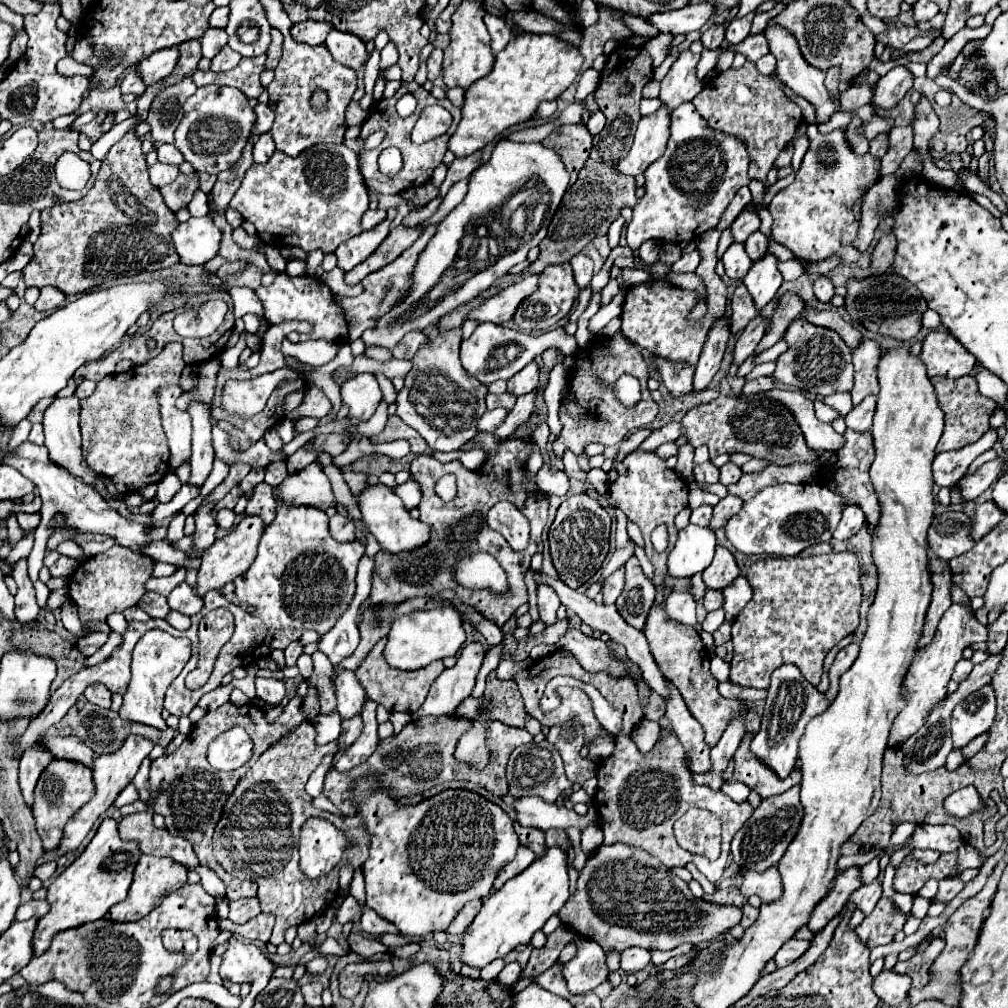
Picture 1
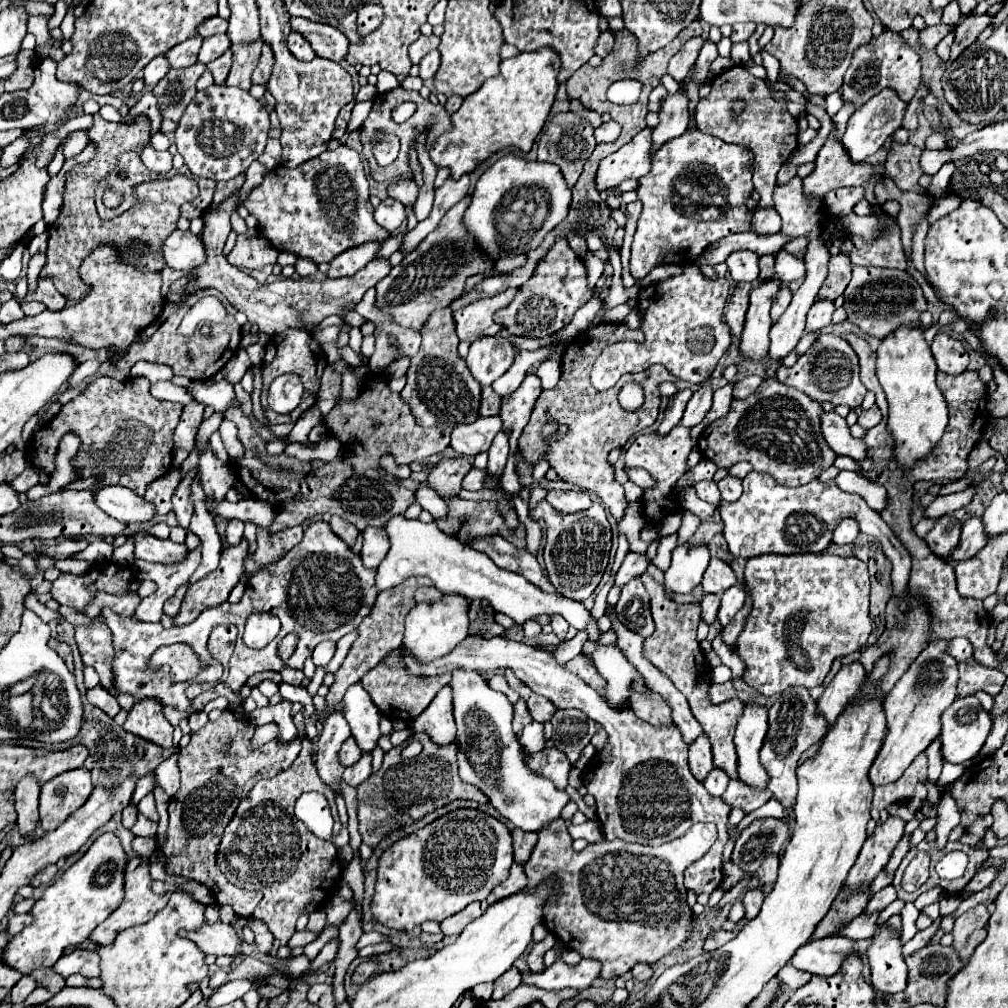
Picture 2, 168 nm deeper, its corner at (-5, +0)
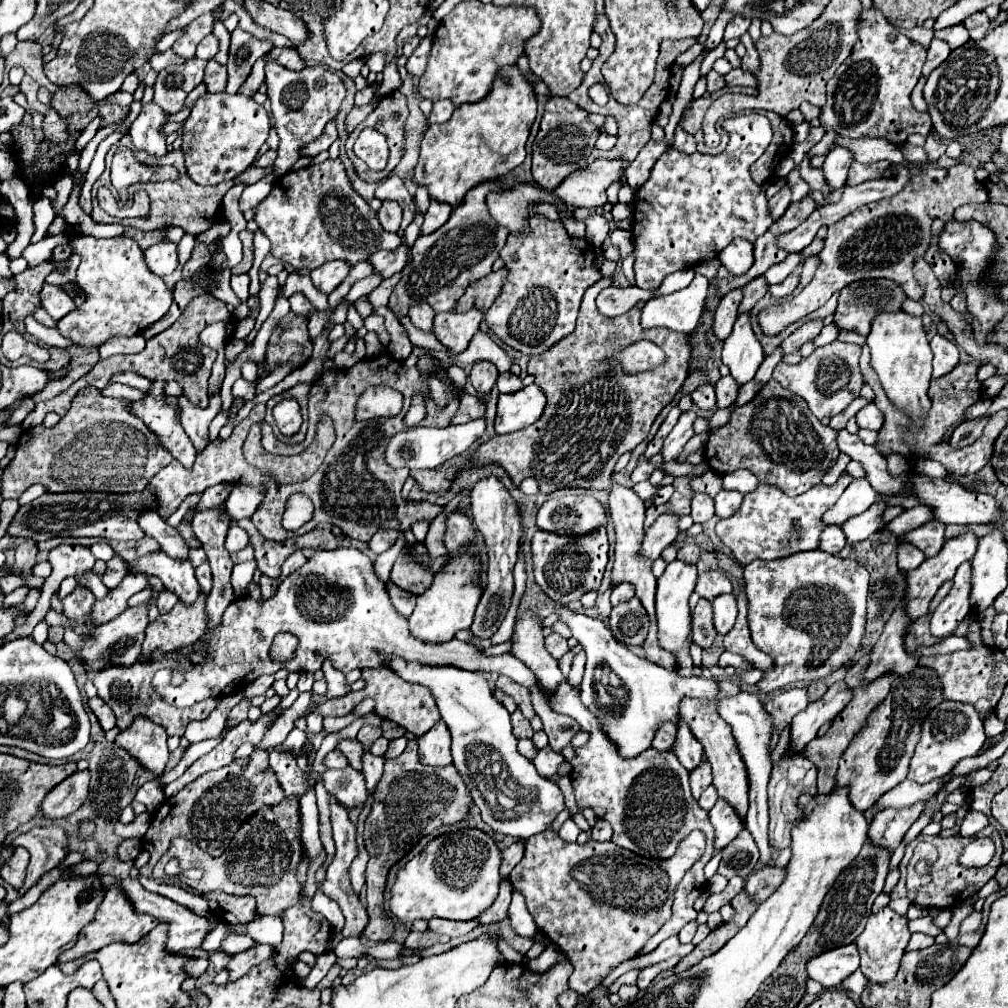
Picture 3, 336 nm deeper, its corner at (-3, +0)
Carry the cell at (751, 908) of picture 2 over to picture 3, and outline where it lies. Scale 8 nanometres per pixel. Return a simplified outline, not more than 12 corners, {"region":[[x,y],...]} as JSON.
{"region":[[761,867],[747,877],[745,893],[763,903],[783,881],[783,869]]}

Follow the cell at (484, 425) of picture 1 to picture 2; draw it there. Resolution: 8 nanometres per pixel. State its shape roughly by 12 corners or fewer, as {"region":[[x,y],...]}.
{"region":[[499,417],[453,429],[451,447],[475,457],[501,431]]}

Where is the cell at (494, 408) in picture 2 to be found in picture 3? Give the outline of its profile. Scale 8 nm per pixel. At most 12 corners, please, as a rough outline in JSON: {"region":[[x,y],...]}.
{"region":[[479,395],[461,397],[455,423],[467,423],[485,415]]}

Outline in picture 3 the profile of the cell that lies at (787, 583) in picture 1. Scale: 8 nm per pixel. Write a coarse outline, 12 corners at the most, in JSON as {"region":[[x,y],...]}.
{"region":[[821,549],[745,567],[775,693],[865,635],[869,573]]}

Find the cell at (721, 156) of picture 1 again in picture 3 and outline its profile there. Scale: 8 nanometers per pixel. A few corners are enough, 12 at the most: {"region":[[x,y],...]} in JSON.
{"region":[[765,115],[719,155],[667,149],[635,191],[635,279],[713,259],[771,227],[749,167]]}

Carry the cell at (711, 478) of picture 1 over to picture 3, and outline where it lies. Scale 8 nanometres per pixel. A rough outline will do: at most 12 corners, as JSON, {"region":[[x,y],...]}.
{"region":[[695,493],[691,517],[695,523],[715,515],[713,499],[707,493]]}

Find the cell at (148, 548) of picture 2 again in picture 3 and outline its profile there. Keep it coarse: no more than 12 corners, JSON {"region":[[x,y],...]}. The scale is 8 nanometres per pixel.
{"region":[[163,549],[147,553],[129,573],[159,575],[183,603],[193,603],[199,583],[189,559]]}

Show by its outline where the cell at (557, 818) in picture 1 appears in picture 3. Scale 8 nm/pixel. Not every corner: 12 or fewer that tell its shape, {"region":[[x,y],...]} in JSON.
{"region":[[391,659],[431,689],[453,765],[493,831],[529,839],[565,809],[519,753],[481,673]]}

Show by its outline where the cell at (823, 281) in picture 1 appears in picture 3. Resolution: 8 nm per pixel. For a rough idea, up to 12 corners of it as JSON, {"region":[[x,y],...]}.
{"region":[[811,319],[781,343],[783,353],[797,351],[815,339],[823,319]]}

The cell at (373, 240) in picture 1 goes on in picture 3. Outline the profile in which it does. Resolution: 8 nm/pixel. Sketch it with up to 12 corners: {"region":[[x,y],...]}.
{"region":[[331,261],[311,271],[319,291],[331,293],[349,275],[347,261]]}

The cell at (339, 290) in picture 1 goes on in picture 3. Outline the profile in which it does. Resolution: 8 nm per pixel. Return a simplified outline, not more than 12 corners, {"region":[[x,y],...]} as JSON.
{"region":[[379,307],[375,315],[385,317],[391,335],[389,353],[405,361],[413,349],[405,327],[389,307]]}

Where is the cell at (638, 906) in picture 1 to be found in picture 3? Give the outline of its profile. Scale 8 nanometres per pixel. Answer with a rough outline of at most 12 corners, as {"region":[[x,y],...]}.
{"region":[[525,843],[509,881],[591,993],[673,915],[705,851]]}

